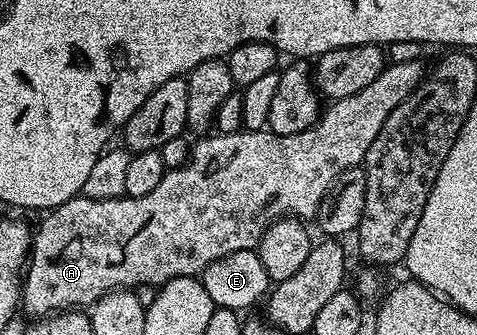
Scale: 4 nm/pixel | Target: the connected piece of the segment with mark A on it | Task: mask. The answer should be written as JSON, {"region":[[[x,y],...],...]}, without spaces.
{"region":[[[397,61],[386,64],[385,70],[379,74],[363,91],[355,91],[355,95],[347,95],[347,99],[339,99],[332,102],[318,116],[317,121],[307,131],[299,131],[299,135],[275,135],[268,131],[251,129],[239,133],[217,133],[216,135],[205,135],[200,138],[201,141],[192,146],[189,150],[187,163],[178,169],[170,169],[159,179],[159,183],[150,191],[149,194],[142,197],[117,197],[117,198],[91,198],[78,195],[72,197],[70,201],[63,201],[57,209],[50,209],[44,214],[41,226],[36,226],[33,243],[29,247],[29,259],[23,270],[23,313],[29,316],[29,319],[40,319],[50,315],[56,315],[62,311],[77,311],[82,307],[91,307],[103,295],[113,292],[115,289],[135,289],[140,284],[151,284],[156,287],[167,284],[171,279],[176,277],[197,277],[205,272],[205,269],[211,263],[231,255],[235,251],[247,251],[248,249],[256,250],[264,235],[265,230],[269,228],[274,221],[281,218],[298,218],[309,219],[316,218],[319,207],[327,195],[329,188],[343,175],[343,171],[356,169],[364,162],[367,151],[371,143],[375,143],[375,135],[383,131],[383,123],[387,123],[387,115],[403,103],[421,86],[421,82],[426,80],[427,65],[421,61]]]}

